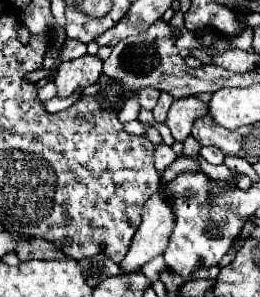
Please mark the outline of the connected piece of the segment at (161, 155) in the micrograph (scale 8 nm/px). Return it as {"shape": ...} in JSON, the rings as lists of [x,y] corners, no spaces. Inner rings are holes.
{"shape":[[[166,144],[156,146],[154,162],[156,162],[156,170],[158,170],[158,174],[162,176],[162,174],[164,174],[164,170],[166,170],[170,164],[174,164],[174,162],[176,162],[176,158],[178,158],[178,154],[176,154],[170,146],[166,146]]]}

